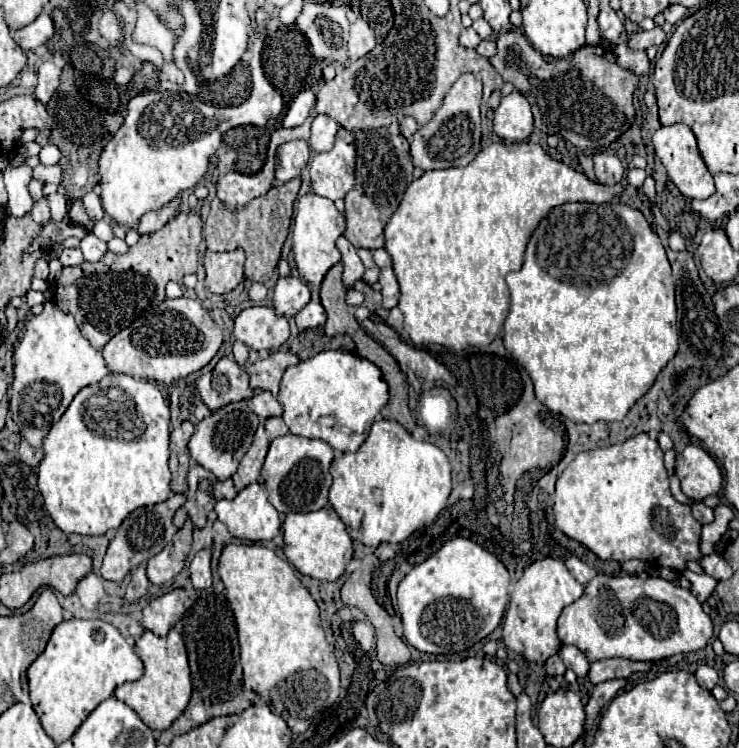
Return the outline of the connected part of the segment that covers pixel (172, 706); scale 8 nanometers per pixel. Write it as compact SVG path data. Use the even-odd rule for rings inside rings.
M171 630L165 638L155 636L153 632L145 632L135 644L135 652L145 664L145 674L135 682L125 682L117 686L115 696L131 706L151 730L163 732L171 728L173 722L183 714L191 698L191 674L183 638L177 630Z

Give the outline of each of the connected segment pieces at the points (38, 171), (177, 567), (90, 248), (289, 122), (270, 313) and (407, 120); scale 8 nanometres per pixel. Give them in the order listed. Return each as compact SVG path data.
M39 164L35 170L33 170L33 178L47 184L47 182L55 182L59 184L61 182L61 168L55 164L55 166L43 166Z
M187 520L185 526L173 536L171 544L167 544L167 548L163 548L159 554L149 558L147 578L153 584L163 584L175 578L183 570L187 554L191 550L191 532L193 532L193 524L191 520Z
M87 232L87 236L81 240L81 252L83 252L85 260L95 262L95 260L103 258L103 254L107 252L107 244L103 240L99 240L93 232Z
M303 90L295 100L293 104L289 106L289 112L287 116L283 118L283 128L293 128L293 126L301 126L311 110L315 108L315 102L317 102L317 94L313 90Z
M255 306L243 310L235 318L235 340L257 352L277 350L289 338L287 318L279 318L269 306Z
M405 116L401 122L399 122L399 128L401 128L401 134L405 138L411 138L415 132L417 132L417 122L413 116Z

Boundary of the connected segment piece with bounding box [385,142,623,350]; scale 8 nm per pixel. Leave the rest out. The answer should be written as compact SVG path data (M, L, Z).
M495 142L485 146L471 164L463 166L463 168L447 168L447 170L431 170L425 172L421 178L413 180L405 194L403 200L399 204L399 208L395 210L395 214L389 218L389 222L385 224L385 250L389 252L391 260L393 260L393 272L397 276L399 288L401 288L401 300L399 300L399 310L403 312L403 328L409 334L411 342L415 346L427 346L427 344L441 344L453 350L465 350L469 346L487 346L495 340L495 336L501 332L503 322L507 318L509 312L509 290L505 284L505 276L513 270L519 270L523 264L523 254L525 254L525 246L527 240L531 236L531 232L537 228L539 220L553 208L565 202L593 202L593 204L605 204L609 202L615 194L621 194L621 186L603 186L597 182L587 180L585 174L579 174L577 170L565 166L563 162L553 160L551 156L545 154L545 150L539 144L533 142L513 142L513 144L505 144L505 142Z

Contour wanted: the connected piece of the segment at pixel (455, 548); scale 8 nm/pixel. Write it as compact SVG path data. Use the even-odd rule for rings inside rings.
M458 533L399 584L397 606L405 640L429 654L455 654L471 648L499 626L509 604L509 582L507 568L493 554Z

